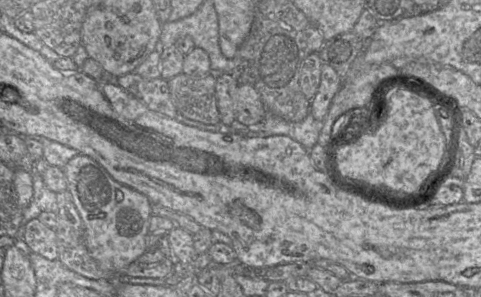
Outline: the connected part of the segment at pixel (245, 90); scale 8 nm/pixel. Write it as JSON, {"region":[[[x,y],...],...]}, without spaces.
{"region":[[[249,84],[238,86],[235,97],[235,120],[245,126],[259,124],[267,115],[260,94]]]}

